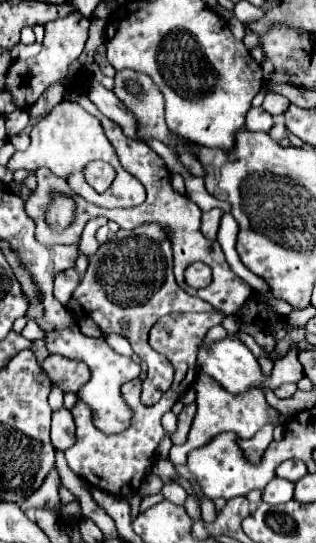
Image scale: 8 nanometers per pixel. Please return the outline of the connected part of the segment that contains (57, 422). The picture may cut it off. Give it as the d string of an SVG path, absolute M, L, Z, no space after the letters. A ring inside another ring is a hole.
M62 408L58 412L52 414L52 446L54 450L68 450L74 442L76 442L76 436L74 436L74 420L72 420L72 414Z

